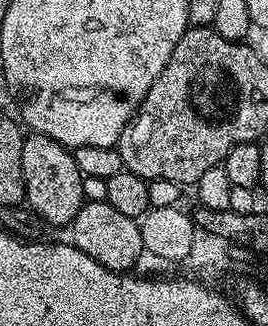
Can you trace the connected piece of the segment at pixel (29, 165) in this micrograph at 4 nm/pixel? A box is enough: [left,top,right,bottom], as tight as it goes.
[22,133,86,228]

